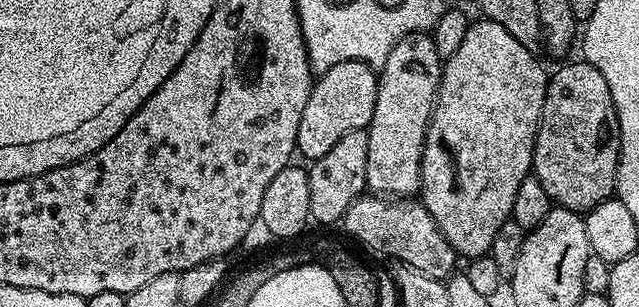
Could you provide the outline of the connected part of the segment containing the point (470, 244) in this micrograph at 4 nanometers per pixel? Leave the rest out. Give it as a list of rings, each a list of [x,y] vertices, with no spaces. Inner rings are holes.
[[[488,20],[480,21],[470,21],[467,36],[463,36],[463,44],[459,44],[458,50],[450,58],[444,59],[441,68],[441,83],[437,89],[437,102],[433,105],[433,118],[429,121],[430,135],[434,139],[437,137],[449,149],[449,154],[453,157],[453,174],[433,174],[432,145],[425,145],[421,157],[420,201],[427,208],[427,212],[431,212],[435,224],[439,224],[443,236],[447,236],[451,248],[456,250],[458,255],[465,260],[486,257],[493,249],[495,232],[499,232],[499,228],[503,228],[503,224],[510,221],[515,204],[515,195],[519,193],[519,184],[523,184],[523,180],[530,177],[533,168],[533,149],[537,139],[537,125],[541,123],[547,85],[547,70],[541,67],[541,62],[537,59],[538,55],[534,51],[523,48],[523,44],[519,44],[519,40],[515,40],[515,36],[511,36],[511,32],[507,32],[507,28],[503,28],[503,24],[495,24]]]

